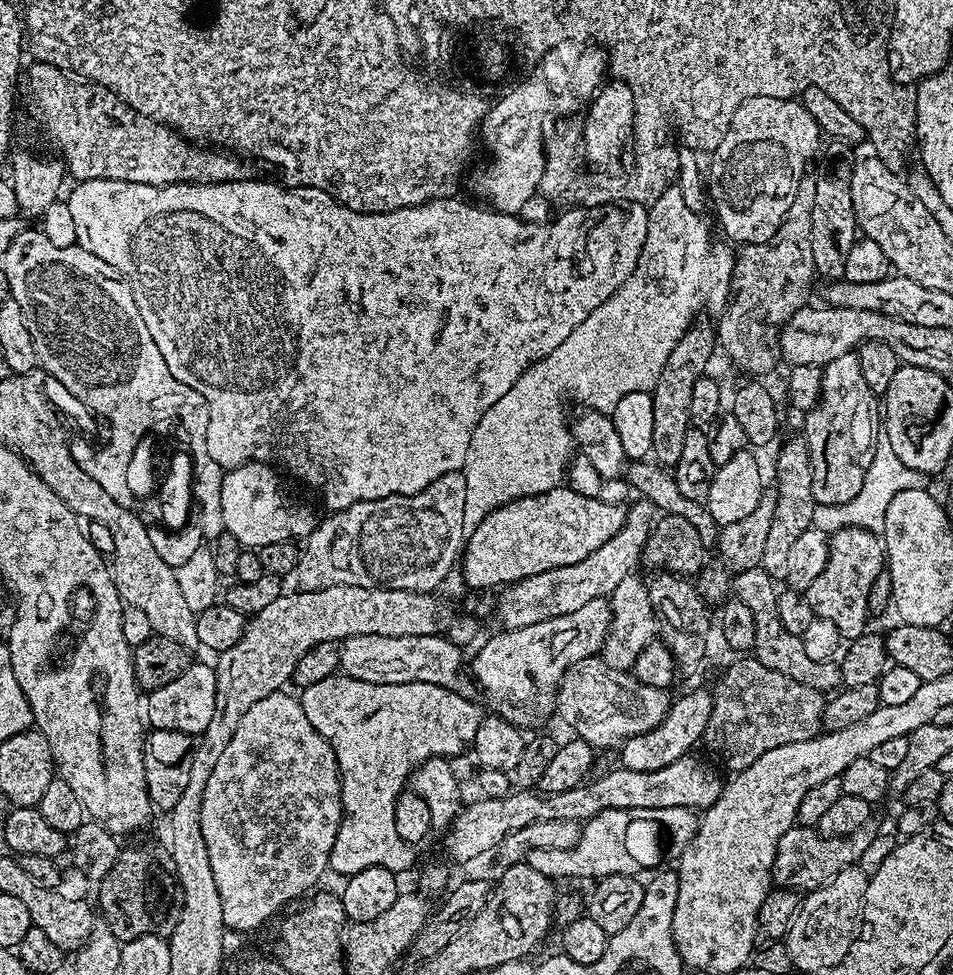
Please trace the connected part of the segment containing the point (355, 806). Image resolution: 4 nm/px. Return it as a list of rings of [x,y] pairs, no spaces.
[[[346,794],[340,798],[344,817],[340,820],[338,834],[334,838],[334,846],[330,850],[328,859],[329,869],[337,872],[341,878],[349,878],[367,867],[389,867],[390,861],[395,856],[400,856],[406,851],[405,842],[397,833],[395,826],[395,812],[390,810],[376,810],[376,800],[368,800],[366,796]]]

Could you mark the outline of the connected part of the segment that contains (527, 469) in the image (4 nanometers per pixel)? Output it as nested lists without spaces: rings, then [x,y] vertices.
[[[646,230],[642,254],[630,278],[622,282],[622,286],[605,304],[598,306],[598,310],[570,330],[572,378],[558,378],[558,364],[543,364],[539,360],[528,367],[514,385],[482,414],[471,435],[470,449],[467,450],[462,469],[466,488],[463,522],[467,529],[475,528],[482,518],[510,501],[546,493],[565,481],[568,462],[574,454],[574,443],[568,418],[566,422],[564,414],[564,394],[584,404],[582,406],[585,409],[608,414],[622,398],[626,398],[626,394],[651,392],[671,350],[697,319],[696,311],[703,304],[709,304],[715,310],[723,309],[728,303],[728,287],[732,281],[736,256],[727,243],[715,244],[713,238],[711,231]]]

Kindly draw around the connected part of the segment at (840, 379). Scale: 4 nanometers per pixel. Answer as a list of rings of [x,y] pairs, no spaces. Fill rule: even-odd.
[[[848,353],[842,354],[824,365],[820,401],[803,420],[802,437],[811,460],[815,503],[838,506],[850,502],[866,480],[882,432],[879,397],[864,381],[856,355],[848,360]]]

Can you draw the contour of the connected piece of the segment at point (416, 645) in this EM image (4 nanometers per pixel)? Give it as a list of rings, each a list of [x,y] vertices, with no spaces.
[[[439,633],[434,635],[354,635],[341,641],[339,652],[339,669],[358,681],[372,682],[375,685],[441,685],[468,699],[474,696],[475,683],[469,675],[462,676],[466,658],[464,660],[462,656],[461,645]]]

